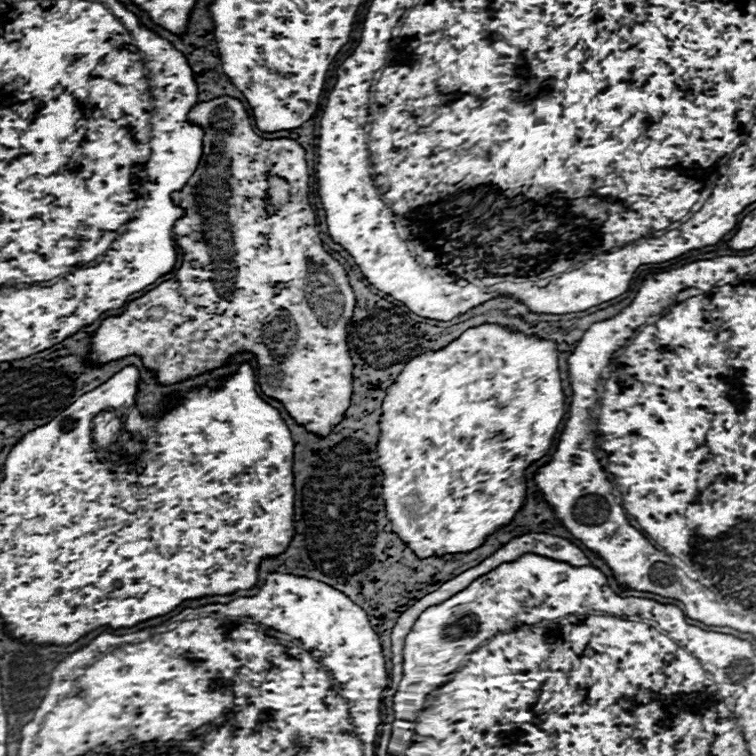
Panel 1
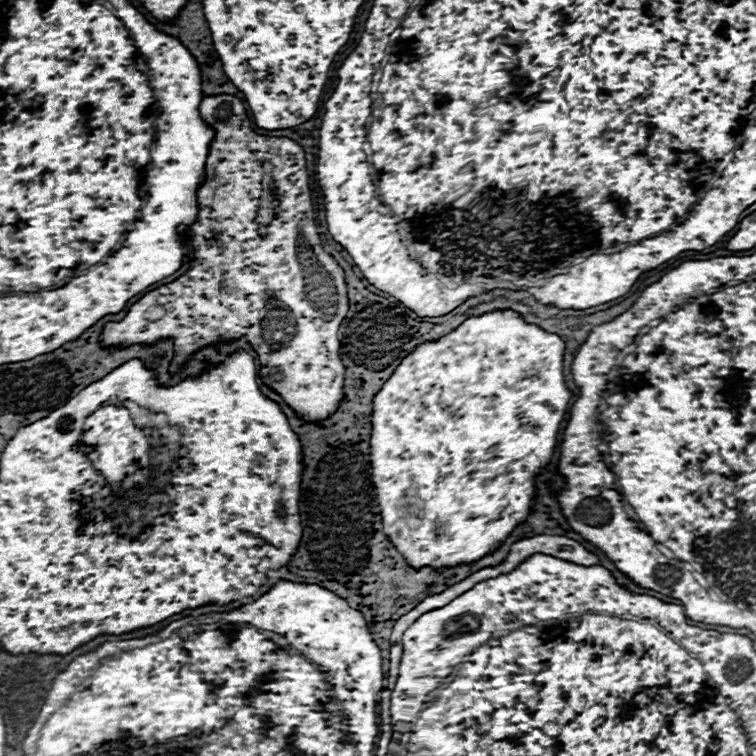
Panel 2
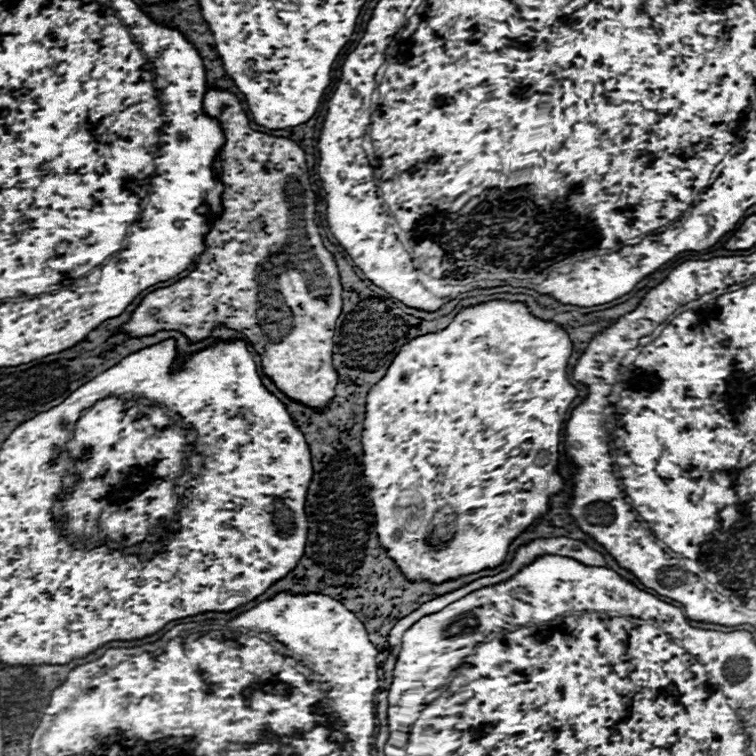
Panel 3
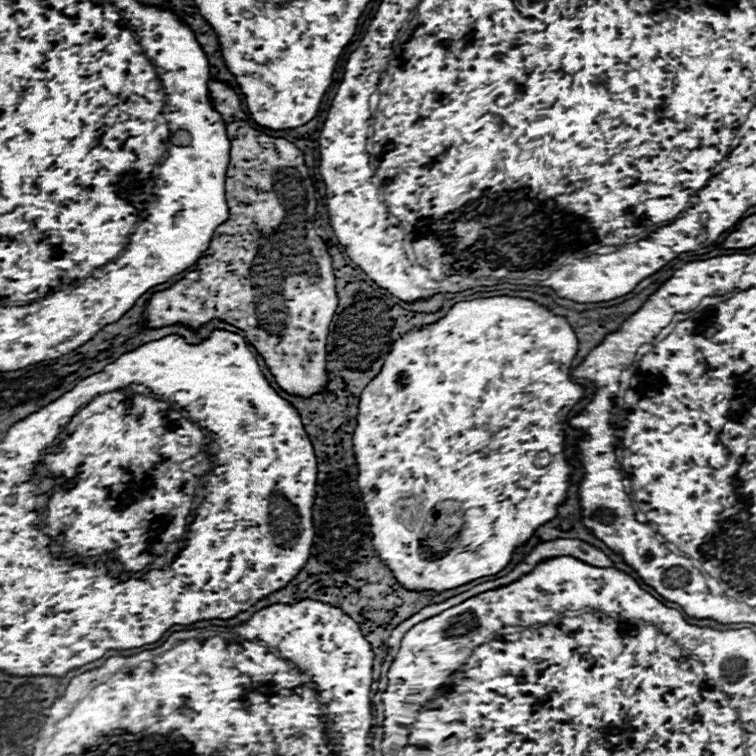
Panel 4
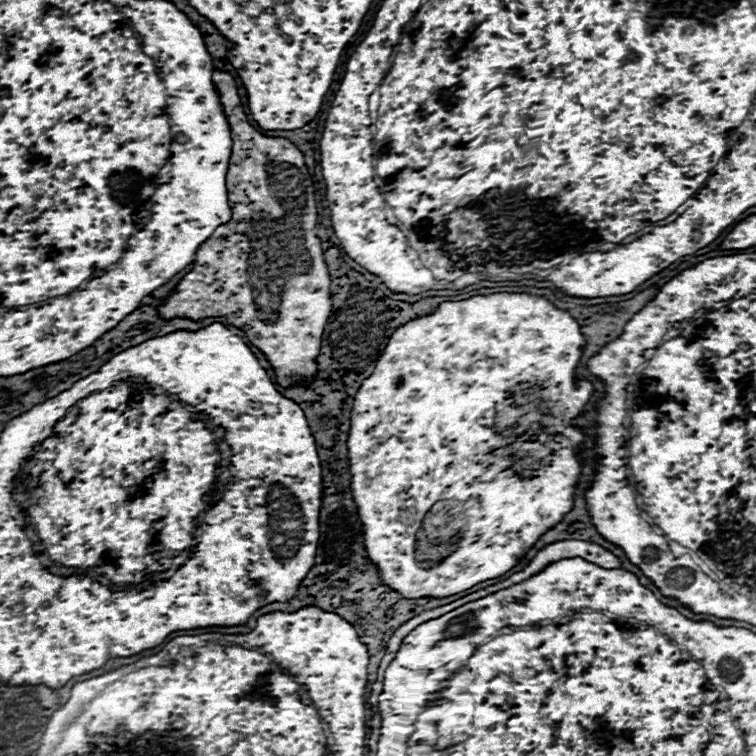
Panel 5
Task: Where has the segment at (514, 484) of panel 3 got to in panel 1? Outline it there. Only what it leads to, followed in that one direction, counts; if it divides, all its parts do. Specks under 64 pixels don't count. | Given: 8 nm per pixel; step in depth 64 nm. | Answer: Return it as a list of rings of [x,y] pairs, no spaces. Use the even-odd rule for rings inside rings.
[[[496,324],[470,328],[446,348],[412,358],[402,370],[402,374],[398,376],[398,380],[386,392],[386,400],[382,404],[382,420],[380,420],[382,436],[378,440],[378,456],[380,456],[378,462],[384,472],[382,496],[386,500],[386,512],[388,512],[388,518],[392,520],[394,532],[398,532],[400,538],[406,540],[408,546],[420,558],[432,556],[432,554],[444,554],[444,552],[468,552],[472,548],[478,548],[488,534],[492,534],[498,526],[508,524],[512,516],[520,510],[526,494],[524,470],[528,468],[530,462],[542,458],[552,446],[552,438],[564,416],[564,398],[566,396],[562,392],[562,380],[558,372],[556,342],[540,340],[536,336],[524,336],[520,332],[508,332],[506,328]]]

